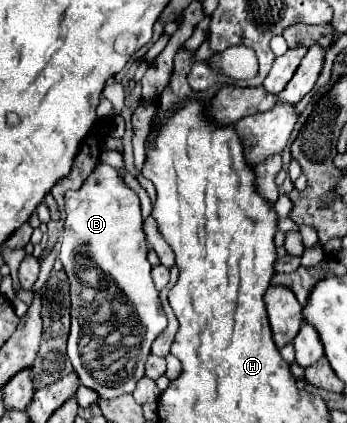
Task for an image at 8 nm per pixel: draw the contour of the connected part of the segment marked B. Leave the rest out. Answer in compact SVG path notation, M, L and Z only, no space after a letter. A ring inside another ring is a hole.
M100 162L94 172L84 180L84 184L78 188L78 190L68 190L64 194L64 212L66 212L66 220L64 220L64 232L60 236L60 262L66 270L66 276L70 280L70 294L72 294L72 310L70 310L70 316L72 316L72 330L70 330L70 338L68 338L68 358L72 360L72 366L80 378L80 382L92 390L96 390L102 398L118 398L122 394L130 394L134 392L134 386L136 382L144 376L144 364L146 364L146 358L150 354L150 346L154 342L154 338L166 328L166 316L164 316L164 310L162 310L162 304L158 300L158 290L154 288L152 284L152 278L150 278L150 262L146 258L148 254L148 240L146 240L146 232L144 232L144 218L142 218L142 212L140 212L140 198L138 194L126 186L124 178L118 174L116 168Z

